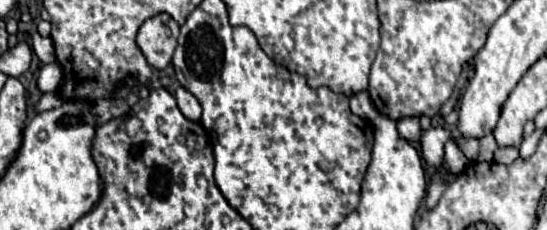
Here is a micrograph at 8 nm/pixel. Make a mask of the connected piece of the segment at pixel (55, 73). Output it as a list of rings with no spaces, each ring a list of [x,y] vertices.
[[[57,62],[41,66],[37,76],[37,88],[43,94],[47,94],[47,92],[55,92],[59,84],[61,84],[61,66],[57,66]]]

